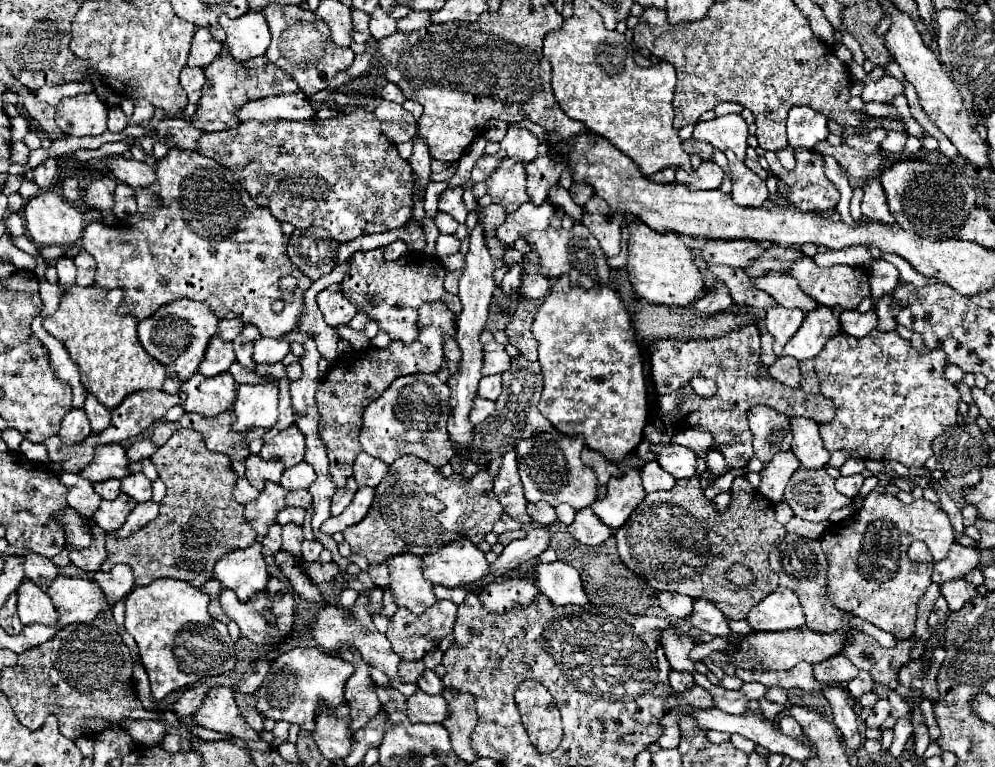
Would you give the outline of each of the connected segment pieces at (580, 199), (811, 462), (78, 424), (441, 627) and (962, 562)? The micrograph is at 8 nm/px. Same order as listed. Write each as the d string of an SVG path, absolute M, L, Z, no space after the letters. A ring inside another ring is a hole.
M571 185L571 187L569 187L569 195L571 195L571 199L573 199L579 207L583 207L585 201L593 197L593 189L591 189L589 185Z
M791 417L793 429L793 445L791 451L801 461L805 469L821 469L829 461L829 451L823 447L819 437L819 425L805 417Z
M71 409L65 415L61 429L59 429L59 437L69 445L83 441L89 433L91 433L91 423L89 423L85 409Z
M437 601L431 609L427 609L423 615L415 615L409 609L401 607L391 619L387 629L387 639L391 641L395 653L399 653L405 661L421 661L423 655L431 649L437 649L441 639L453 631L457 617L457 605L453 601Z
M953 543L949 555L943 561L933 563L931 579L933 579L933 583L943 585L947 581L961 579L967 571L975 569L977 565L979 565L979 551L977 549Z

